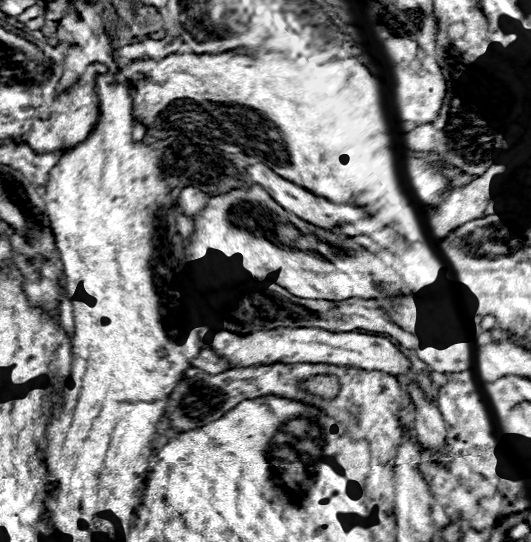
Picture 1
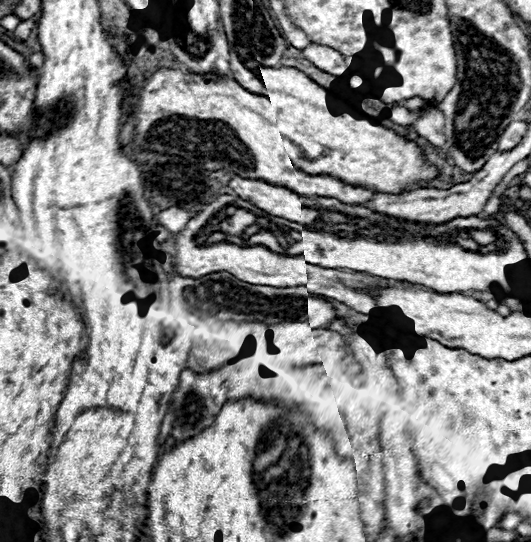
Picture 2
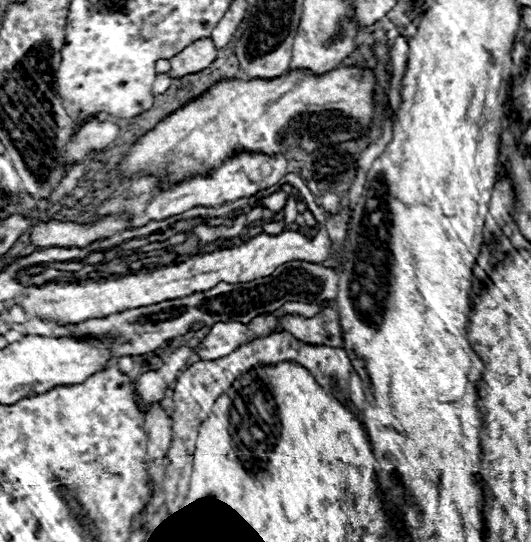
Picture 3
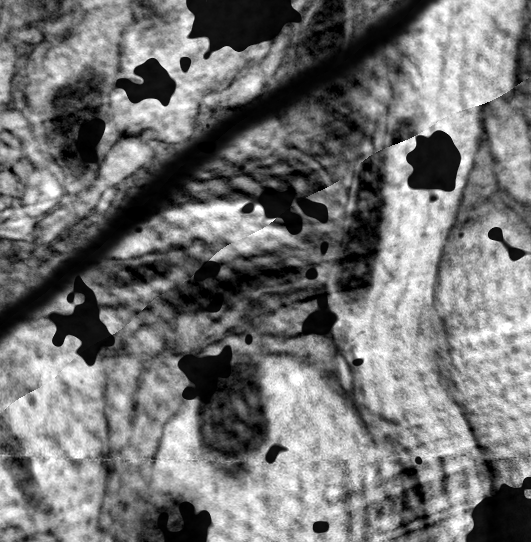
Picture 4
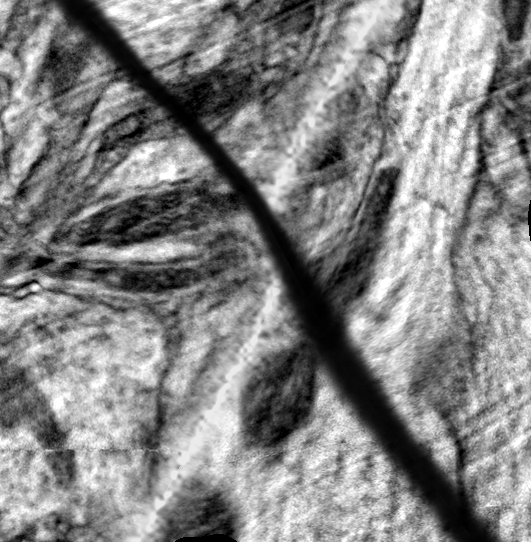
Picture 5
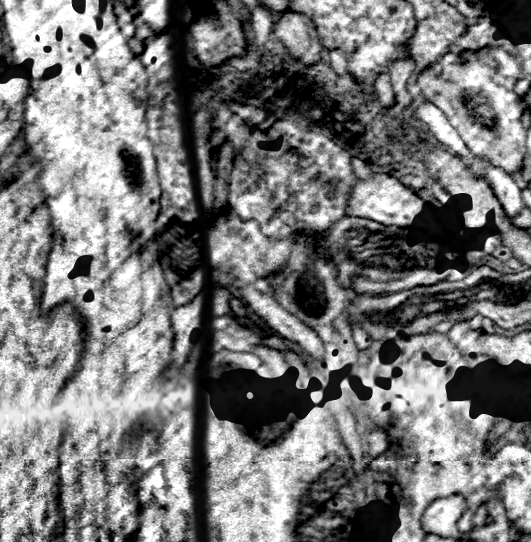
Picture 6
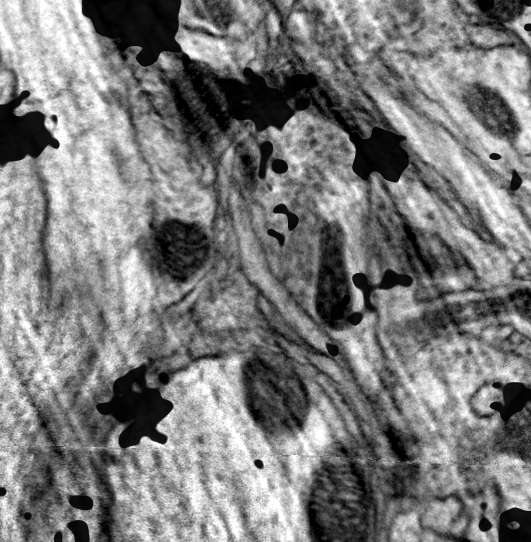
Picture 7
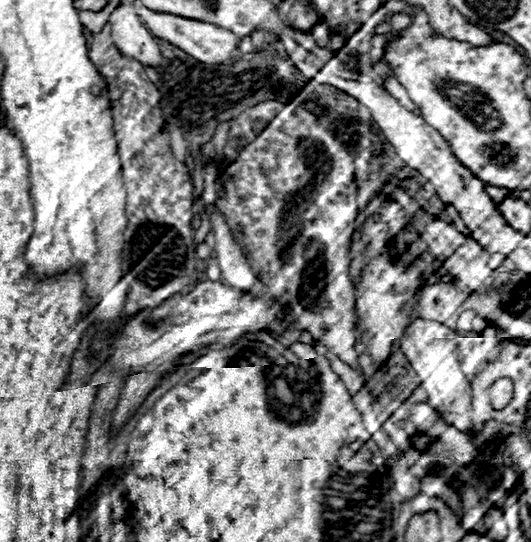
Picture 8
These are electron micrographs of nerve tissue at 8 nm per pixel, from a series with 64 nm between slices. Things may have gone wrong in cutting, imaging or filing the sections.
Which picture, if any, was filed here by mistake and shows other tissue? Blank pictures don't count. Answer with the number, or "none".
none

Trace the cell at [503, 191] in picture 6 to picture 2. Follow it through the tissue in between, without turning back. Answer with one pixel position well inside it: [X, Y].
[514, 134]

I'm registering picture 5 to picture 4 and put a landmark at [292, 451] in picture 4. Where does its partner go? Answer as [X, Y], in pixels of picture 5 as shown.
[334, 435]

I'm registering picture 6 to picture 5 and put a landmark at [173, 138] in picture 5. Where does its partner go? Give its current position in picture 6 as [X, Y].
[358, 166]

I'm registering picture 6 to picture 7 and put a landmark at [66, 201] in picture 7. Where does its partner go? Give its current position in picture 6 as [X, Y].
[73, 217]

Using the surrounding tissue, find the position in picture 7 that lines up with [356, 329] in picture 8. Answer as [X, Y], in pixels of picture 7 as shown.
[378, 342]

